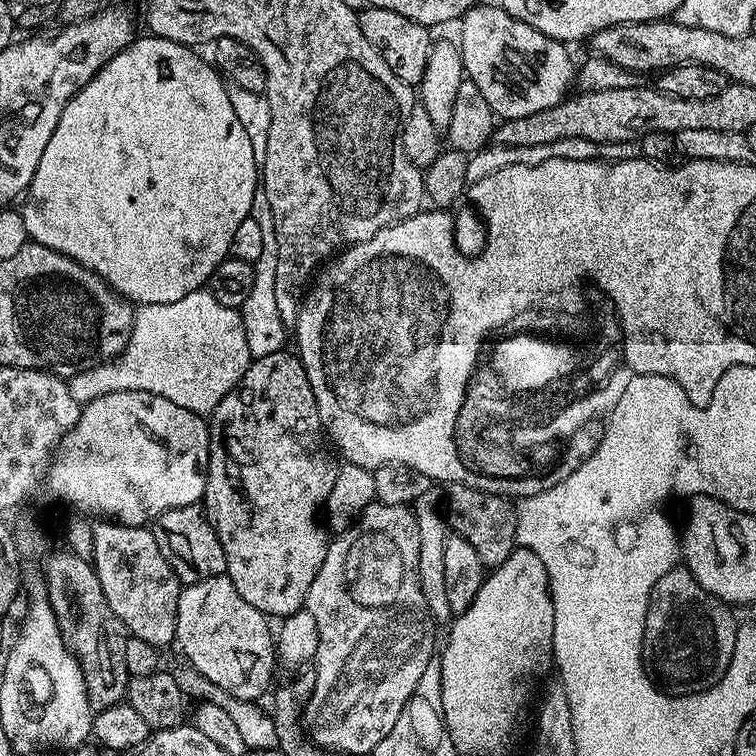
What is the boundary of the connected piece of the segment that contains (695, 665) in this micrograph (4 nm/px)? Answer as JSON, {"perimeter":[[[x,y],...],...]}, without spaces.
{"perimeter":[[[687,567],[671,568],[658,578],[648,599],[644,659],[657,677],[672,680],[666,685],[669,693],[707,692],[724,677],[734,654],[738,627],[732,612],[729,605],[698,586]]]}

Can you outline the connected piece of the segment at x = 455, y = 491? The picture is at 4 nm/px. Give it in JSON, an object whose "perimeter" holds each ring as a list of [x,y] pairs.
{"perimeter":[[[465,484],[451,485],[447,492],[447,527],[455,535],[466,538],[466,542],[470,542],[470,546],[474,546],[478,558],[482,558],[485,569],[491,570],[502,562],[506,562],[506,558],[510,558],[512,551],[518,547],[516,542],[516,508],[513,501],[509,497],[483,492]]]}

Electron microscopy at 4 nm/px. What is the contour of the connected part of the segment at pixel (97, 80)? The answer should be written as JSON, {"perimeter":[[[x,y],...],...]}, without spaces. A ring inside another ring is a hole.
{"perimeter":[[[151,34],[142,36],[114,54],[114,58],[110,58],[110,62],[106,62],[106,66],[102,66],[94,78],[90,78],[88,87],[78,90],[78,94],[70,98],[66,110],[62,110],[62,118],[58,118],[58,126],[54,126],[54,134],[50,134],[46,150],[42,150],[38,170],[32,185],[28,187],[22,207],[24,225],[35,243],[58,250],[58,254],[66,254],[82,266],[94,270],[94,274],[102,277],[117,294],[136,306],[177,302],[191,291],[203,289],[220,263],[229,259],[230,242],[234,242],[234,234],[240,223],[252,215],[252,203],[258,187],[258,154],[254,146],[250,146],[250,134],[246,134],[242,122],[238,122],[234,106],[230,106],[228,84],[224,77],[189,45],[163,40],[161,36]]]}

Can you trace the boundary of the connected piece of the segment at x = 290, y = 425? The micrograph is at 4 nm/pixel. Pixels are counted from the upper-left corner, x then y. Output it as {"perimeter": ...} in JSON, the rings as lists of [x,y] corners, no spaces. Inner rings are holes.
{"perimeter":[[[275,352],[266,354],[266,358],[252,360],[236,390],[226,394],[217,405],[218,416],[222,414],[226,418],[228,434],[232,434],[232,456],[236,466],[228,466],[230,482],[216,484],[214,492],[210,492],[212,496],[216,494],[216,498],[202,501],[204,515],[218,534],[218,542],[222,542],[229,582],[238,594],[242,594],[242,598],[246,598],[246,602],[250,602],[250,606],[269,618],[283,618],[301,611],[310,594],[310,586],[314,586],[318,570],[322,570],[330,543],[329,533],[322,523],[322,509],[328,503],[338,467],[337,457],[326,439],[324,423],[318,414],[310,378],[306,378],[304,363],[299,355],[292,353],[291,356],[290,352]],[[236,424],[264,424],[264,428],[252,428],[252,454],[246,454],[246,448],[240,448],[236,440],[240,430],[250,428]],[[236,482],[258,482],[264,488],[238,488]]]}

